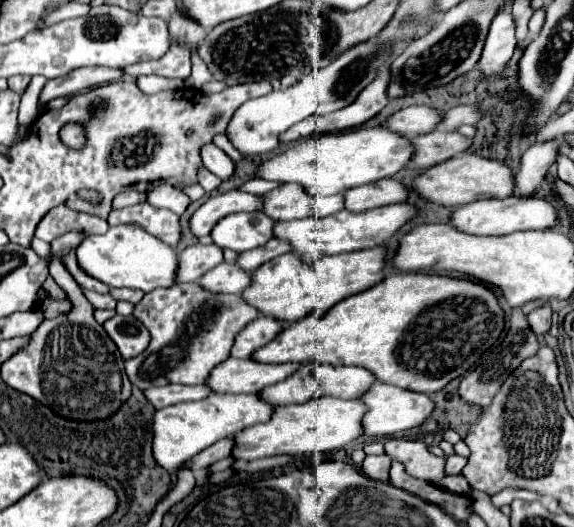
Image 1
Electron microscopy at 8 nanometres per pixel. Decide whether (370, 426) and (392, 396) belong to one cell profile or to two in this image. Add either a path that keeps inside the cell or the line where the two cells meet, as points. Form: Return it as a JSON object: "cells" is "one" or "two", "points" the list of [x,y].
{"cells":"one","points":[[380,412]]}

